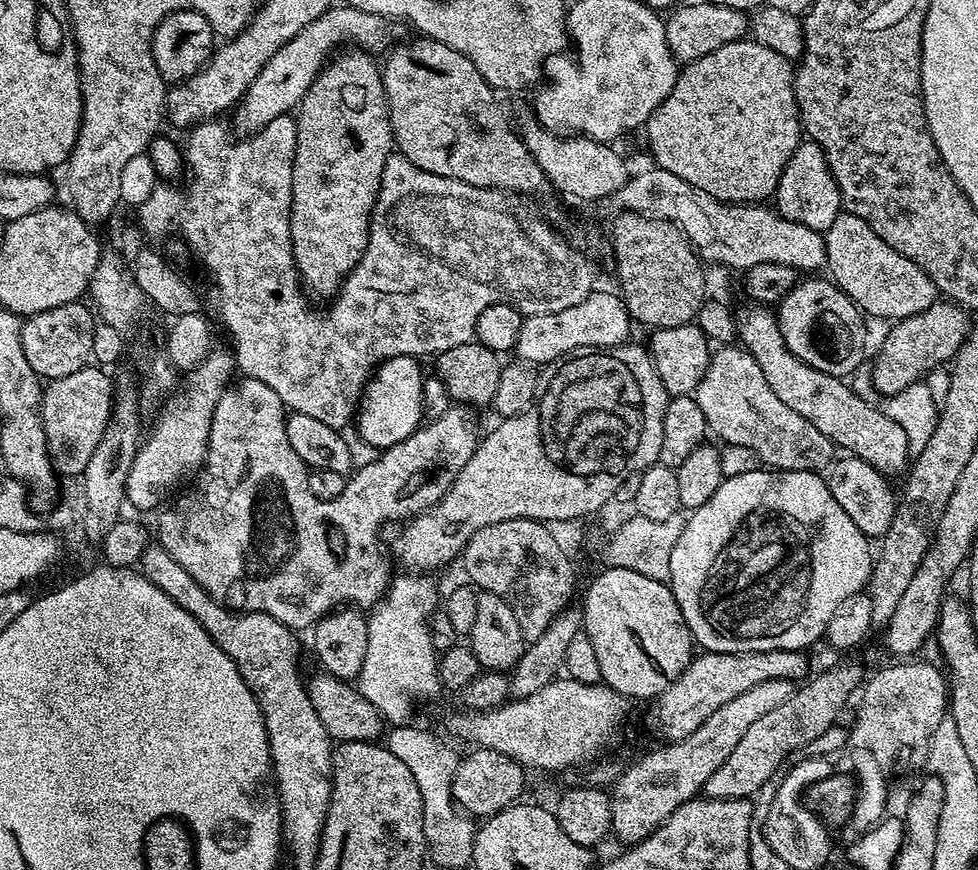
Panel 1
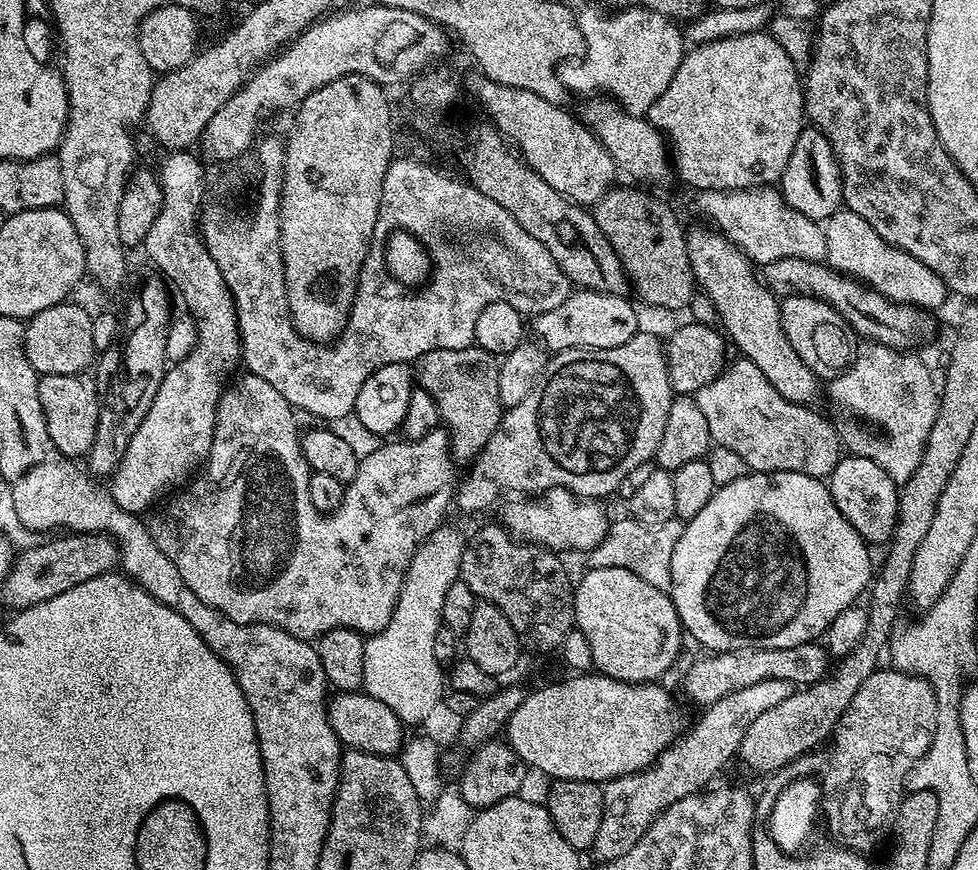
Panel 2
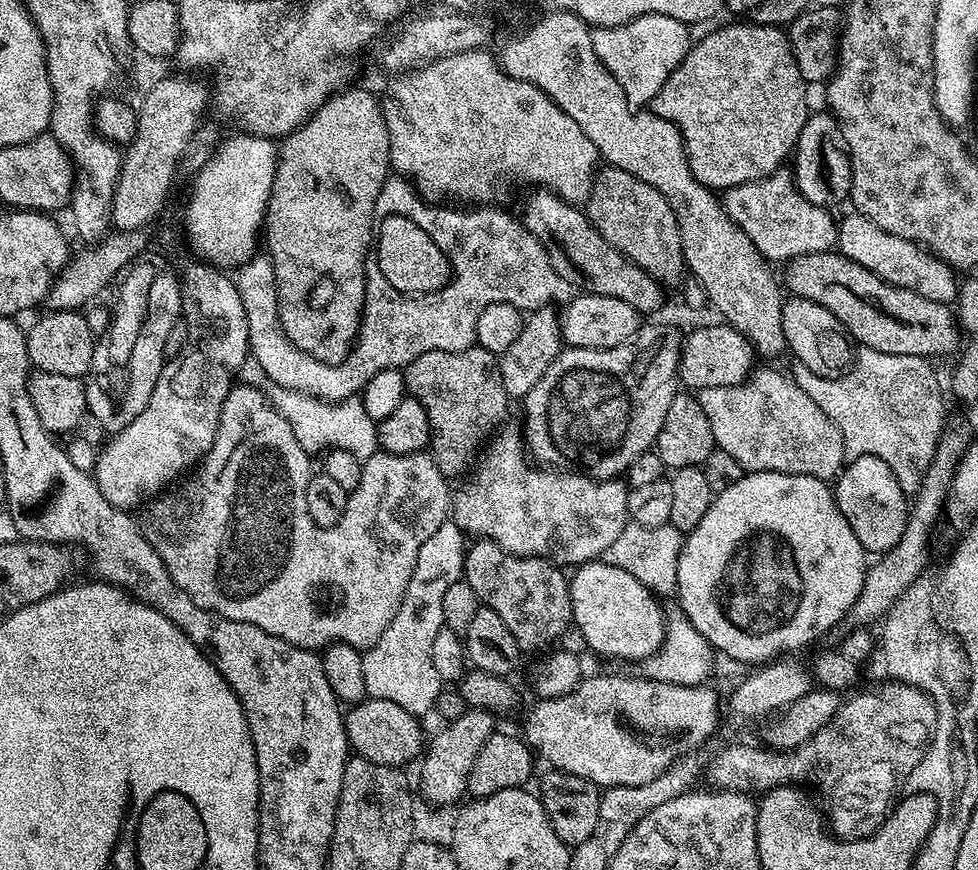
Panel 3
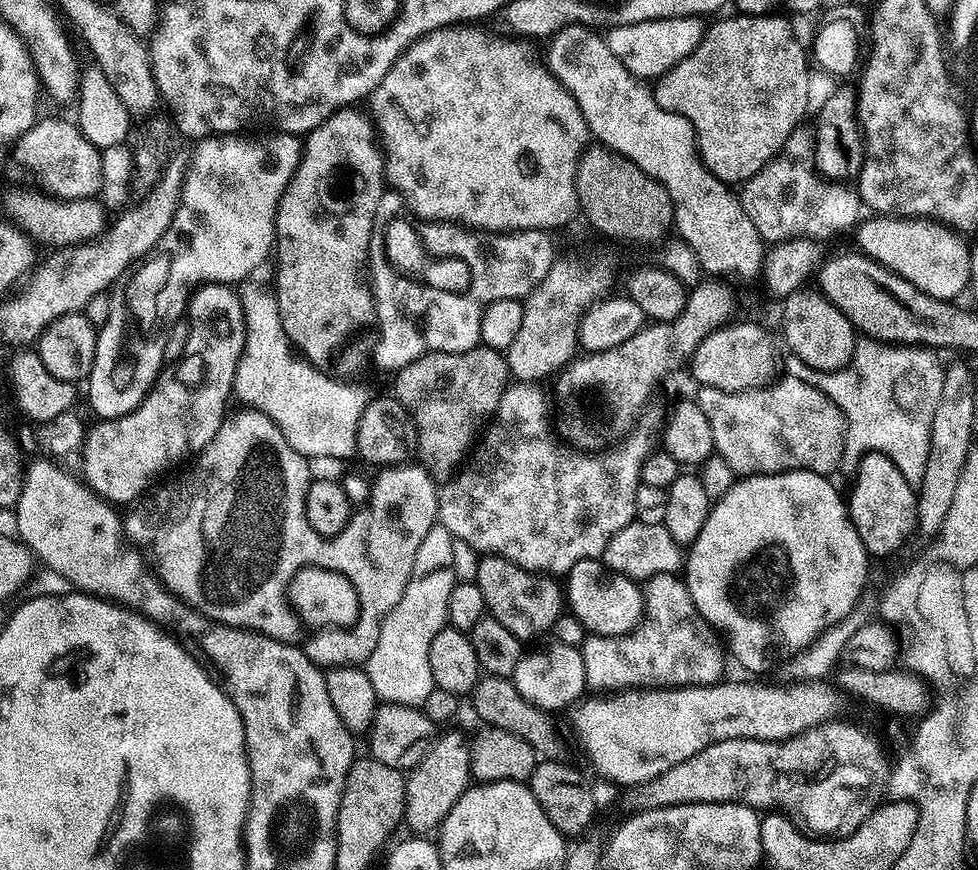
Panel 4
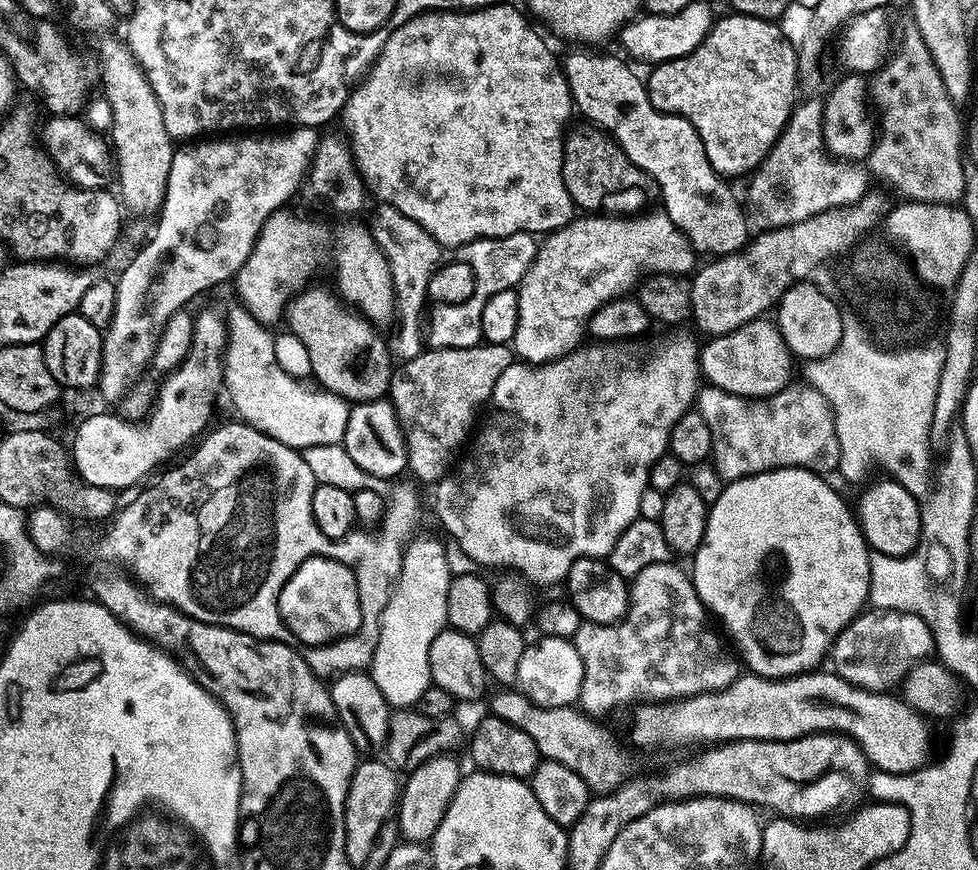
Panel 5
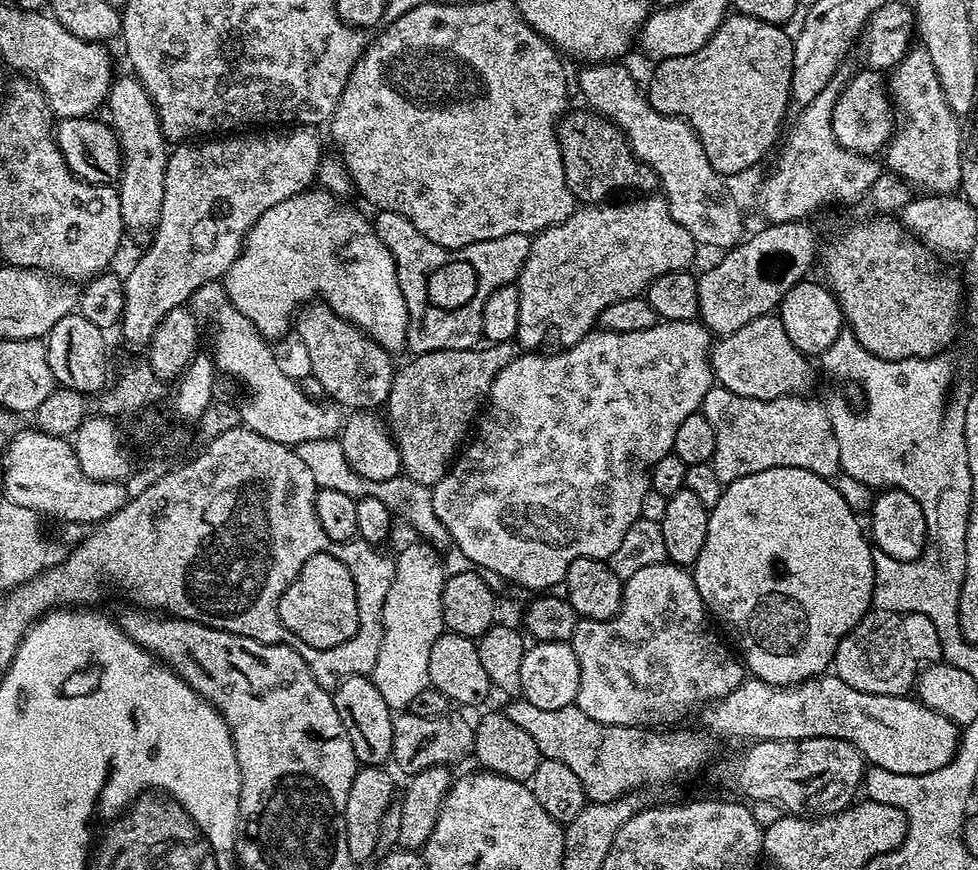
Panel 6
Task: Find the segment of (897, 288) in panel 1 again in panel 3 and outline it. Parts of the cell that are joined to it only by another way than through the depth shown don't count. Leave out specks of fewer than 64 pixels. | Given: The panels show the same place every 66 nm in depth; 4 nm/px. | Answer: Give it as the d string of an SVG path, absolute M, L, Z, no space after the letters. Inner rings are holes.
M851 214L839 221L836 230L836 248L840 255L866 266L878 278L890 282L899 288L914 290L922 294L922 298L930 298L930 302L951 305L958 291L957 273L952 265L929 252L927 248L915 244L913 240L898 238L882 226L878 226L870 218L859 214ZM956 275L956 276L955 276Z

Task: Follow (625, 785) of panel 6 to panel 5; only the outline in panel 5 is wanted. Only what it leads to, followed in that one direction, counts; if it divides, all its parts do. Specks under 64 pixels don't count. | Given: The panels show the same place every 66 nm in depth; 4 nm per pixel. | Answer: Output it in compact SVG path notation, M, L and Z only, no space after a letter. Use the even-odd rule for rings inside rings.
M517 690L493 691L491 715L510 722L510 726L518 726L525 734L534 738L534 746L538 746L541 757L554 762L562 762L562 766L570 766L582 782L596 794L612 792L619 784L623 784L626 773L620 769L620 756L612 744L602 725L593 717L585 714L579 707L571 706L558 709L544 709L532 704L530 698Z

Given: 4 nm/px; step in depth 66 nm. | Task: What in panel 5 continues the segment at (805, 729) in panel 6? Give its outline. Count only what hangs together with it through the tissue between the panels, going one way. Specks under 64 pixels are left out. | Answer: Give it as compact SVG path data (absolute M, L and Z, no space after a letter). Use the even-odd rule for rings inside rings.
M813 670L811 672L801 672L798 676L789 676L787 678L769 678L766 676L757 676L755 674L741 674L737 676L735 682L726 686L717 692L703 692L697 696L686 696L683 700L673 700L671 702L644 702L635 709L636 713L632 716L632 740L640 748L684 748L687 744L700 744L696 746L712 746L717 742L731 742L734 740L797 740L803 736L810 736L814 732L834 732L843 734L850 740L856 741L860 748L868 757L869 765L875 766L881 772L914 772L912 764L923 765L929 759L928 756L928 728L925 717L919 712L913 712L909 704L904 703L894 694L885 694L884 692L871 692L866 689L857 688L850 682L837 676L832 670L820 672Z

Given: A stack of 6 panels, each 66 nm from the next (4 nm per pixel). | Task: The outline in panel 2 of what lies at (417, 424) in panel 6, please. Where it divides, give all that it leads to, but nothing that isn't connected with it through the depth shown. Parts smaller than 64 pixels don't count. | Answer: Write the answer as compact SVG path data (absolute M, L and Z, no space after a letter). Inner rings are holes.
M475 346L462 350L430 350L414 362L415 383L434 398L457 465L471 465L496 433L502 415L498 398L499 373L497 357Z

